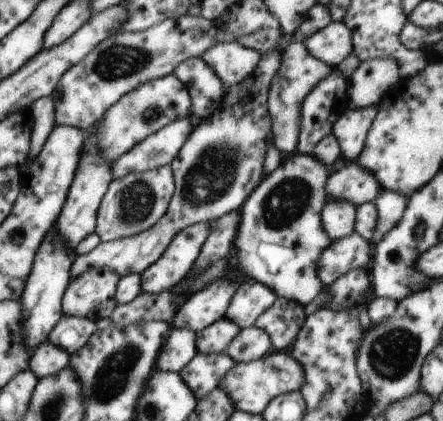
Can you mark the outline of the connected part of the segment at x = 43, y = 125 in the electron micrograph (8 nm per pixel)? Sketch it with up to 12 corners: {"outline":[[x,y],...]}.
{"outline":[[51,97],[32,103],[34,117],[29,162],[33,162],[55,128]]}

